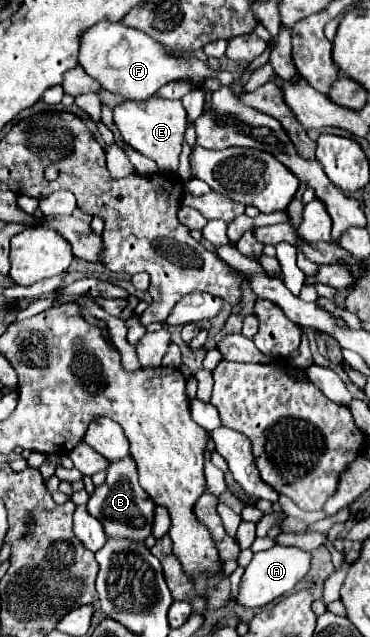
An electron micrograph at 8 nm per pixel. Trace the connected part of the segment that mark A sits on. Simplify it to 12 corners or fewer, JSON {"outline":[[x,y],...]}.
{"outline":[[296,546],[256,552],[236,600],[260,608],[310,570]]}

